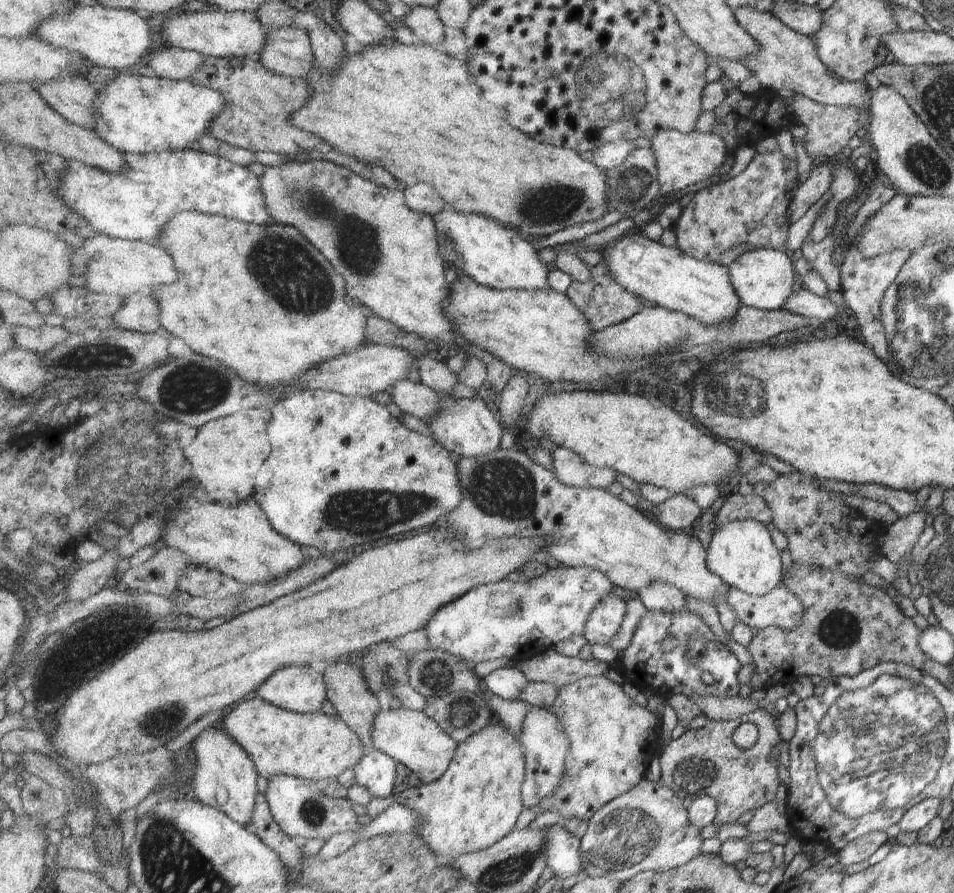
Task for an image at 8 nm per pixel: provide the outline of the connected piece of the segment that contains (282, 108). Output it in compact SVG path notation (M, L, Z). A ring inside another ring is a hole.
M206 57L205 62L190 76L189 80L196 85L203 85L220 92L226 97L226 107L210 122L209 134L217 140L250 150L252 153L259 150L277 154L301 154L315 148L319 142L324 142L319 136L294 127L290 120L292 114L298 111L310 97L310 84L305 79L276 75L263 66L257 57Z

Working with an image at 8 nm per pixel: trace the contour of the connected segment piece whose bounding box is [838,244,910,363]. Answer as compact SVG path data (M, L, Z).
M851 244L844 252L842 263L838 267L841 280L841 293L844 304L853 312L856 328L863 338L863 344L873 351L873 354L884 363L889 358L889 348L880 323L879 301L885 289L893 282L897 271L909 256L908 250L895 249L881 253L873 258L863 259L861 253Z

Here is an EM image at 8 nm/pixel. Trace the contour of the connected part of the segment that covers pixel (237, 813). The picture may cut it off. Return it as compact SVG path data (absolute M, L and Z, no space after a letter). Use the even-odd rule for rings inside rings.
M220 722L203 729L192 744L196 772L192 786L195 798L227 813L240 825L251 824L256 798L259 794L257 778L260 774L248 752L225 730Z

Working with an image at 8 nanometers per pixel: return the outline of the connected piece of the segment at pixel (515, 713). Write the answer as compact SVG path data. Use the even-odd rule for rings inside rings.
M480 679L480 690L483 694L485 700L488 702L488 705L492 708L495 718L503 722L507 728L511 729L511 732L518 738L518 741L522 744L520 740L520 732L523 728L523 721L527 716L527 713L535 706L529 703L524 703L523 701L510 701L505 700L503 697L497 696L494 692L491 692L485 684L485 679Z

